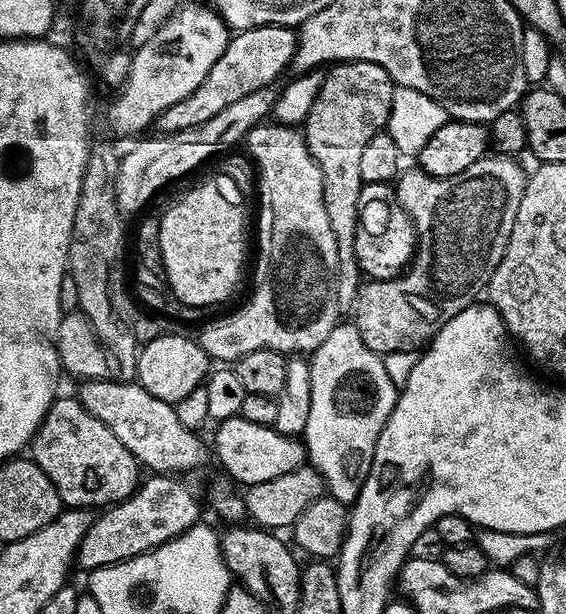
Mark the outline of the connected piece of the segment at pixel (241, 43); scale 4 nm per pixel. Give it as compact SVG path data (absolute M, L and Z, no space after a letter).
M258 26L248 30L240 30L228 41L225 52L213 64L213 68L205 76L205 80L185 100L177 100L169 108L165 108L156 116L153 126L159 134L172 134L189 128L197 128L205 124L205 120L213 120L221 108L229 108L242 98L258 95L258 90L263 90L267 82L263 77L267 74L271 62L267 59L267 50L275 54L275 66L279 70L287 70L291 59L295 56L297 34L289 26Z

